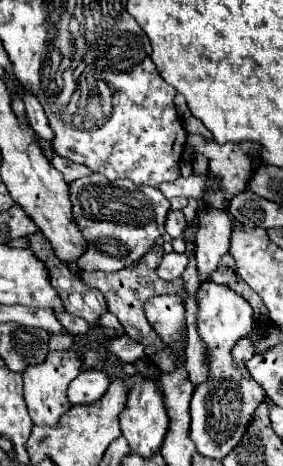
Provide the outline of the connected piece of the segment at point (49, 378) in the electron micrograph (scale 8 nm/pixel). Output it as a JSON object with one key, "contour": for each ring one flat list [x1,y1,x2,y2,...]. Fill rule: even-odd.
{"contour":[[72,349,48,351,48,355,42,363,36,363,36,367,26,367,26,371,24,371,24,397,26,397,28,411,30,411,34,425,54,425,72,407,68,401,66,389,68,389,70,381,80,371,82,371,80,355]]}

